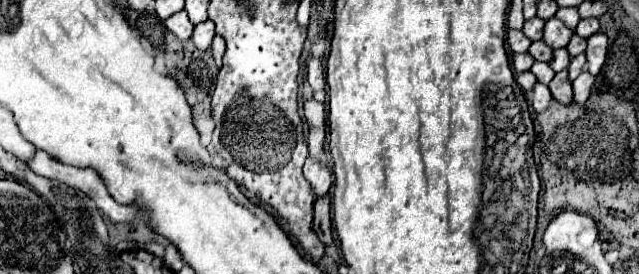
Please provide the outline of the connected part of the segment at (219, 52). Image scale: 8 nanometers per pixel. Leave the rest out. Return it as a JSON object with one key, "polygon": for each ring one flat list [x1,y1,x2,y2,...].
{"polygon":[[215,35,213,45,211,45,211,51,213,51,213,59,215,59,217,67,221,67,221,57,225,53,225,39,221,35]]}

